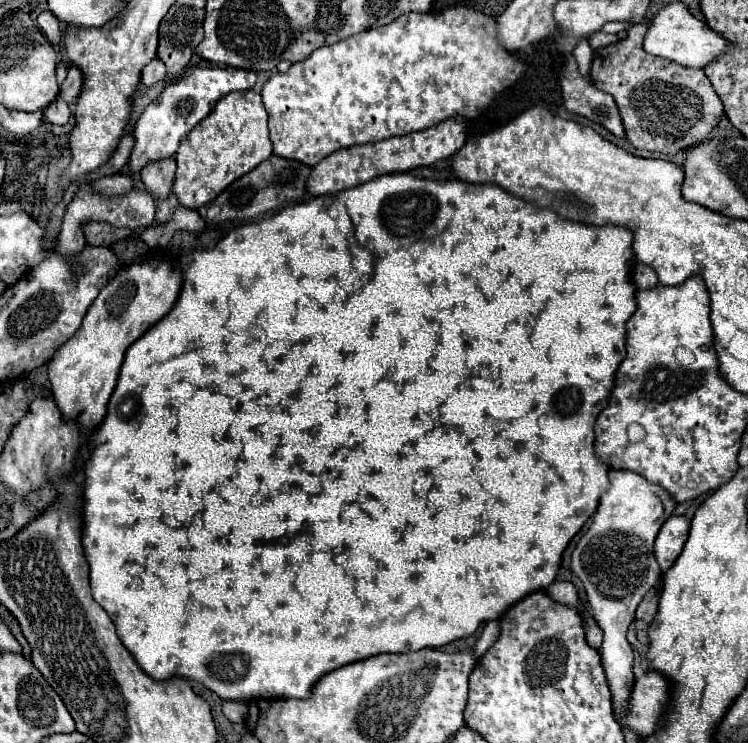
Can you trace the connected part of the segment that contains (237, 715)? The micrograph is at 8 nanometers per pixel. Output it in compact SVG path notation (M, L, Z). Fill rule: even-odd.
M224 702L222 712L232 724L242 724L248 716L248 706L244 702Z

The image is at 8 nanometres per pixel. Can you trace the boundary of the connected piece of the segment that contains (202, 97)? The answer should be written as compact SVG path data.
M224 66L224 68L194 68L192 74L166 86L164 92L146 106L146 110L142 112L142 116L134 126L136 146L130 156L130 170L138 172L152 160L174 156L182 136L186 136L200 120L204 120L222 96L238 90L250 90L254 82L256 82L254 70Z

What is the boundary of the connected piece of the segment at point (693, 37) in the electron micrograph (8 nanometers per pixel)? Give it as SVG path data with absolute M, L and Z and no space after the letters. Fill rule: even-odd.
M674 2L674 4L664 6L654 16L654 20L650 22L650 28L648 28L646 38L644 38L644 50L648 54L662 56L662 58L666 58L670 62L678 62L680 66L704 68L712 60L716 60L718 56L722 56L728 50L732 50L732 42L724 40L718 32L708 28L708 24L704 20L692 16L692 12L688 10L686 4Z

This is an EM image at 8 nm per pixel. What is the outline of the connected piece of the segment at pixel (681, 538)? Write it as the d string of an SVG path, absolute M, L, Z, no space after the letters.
M670 516L662 524L654 542L654 556L662 572L666 572L680 556L684 542L688 538L688 530L690 530L690 520L686 516Z

